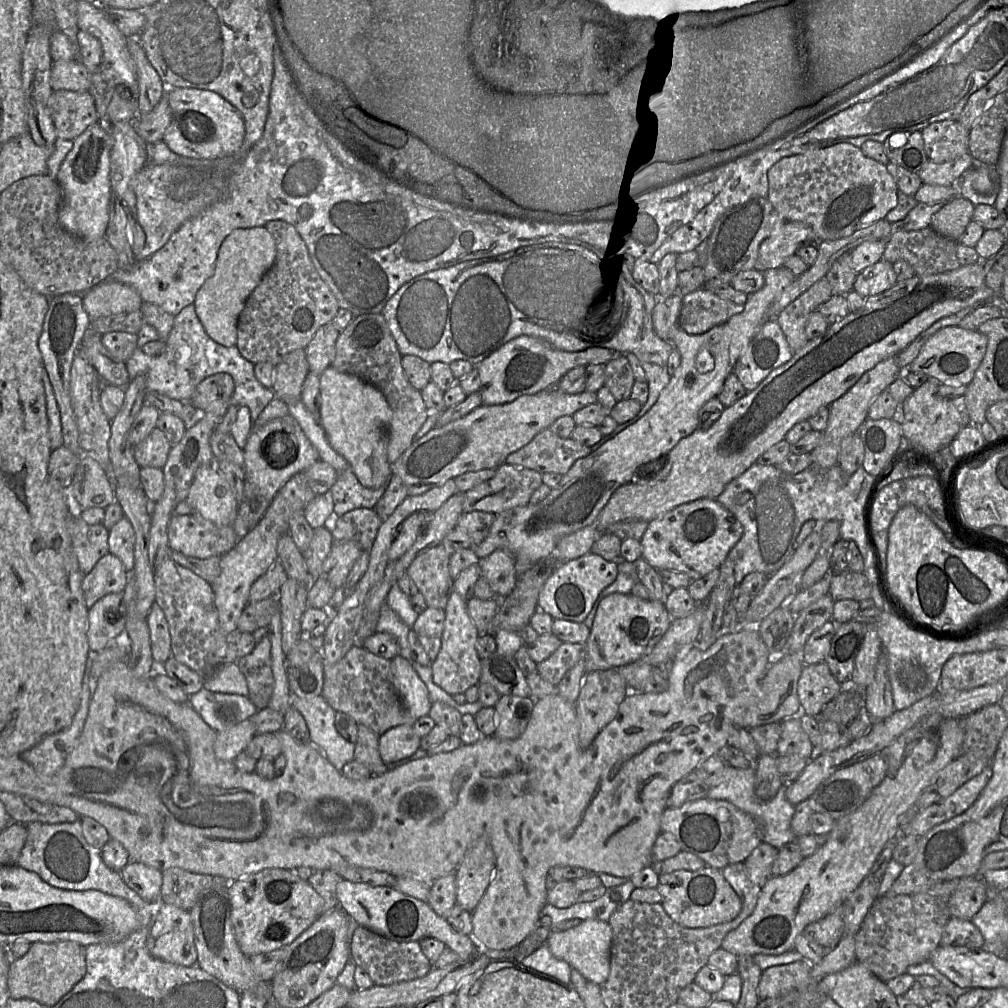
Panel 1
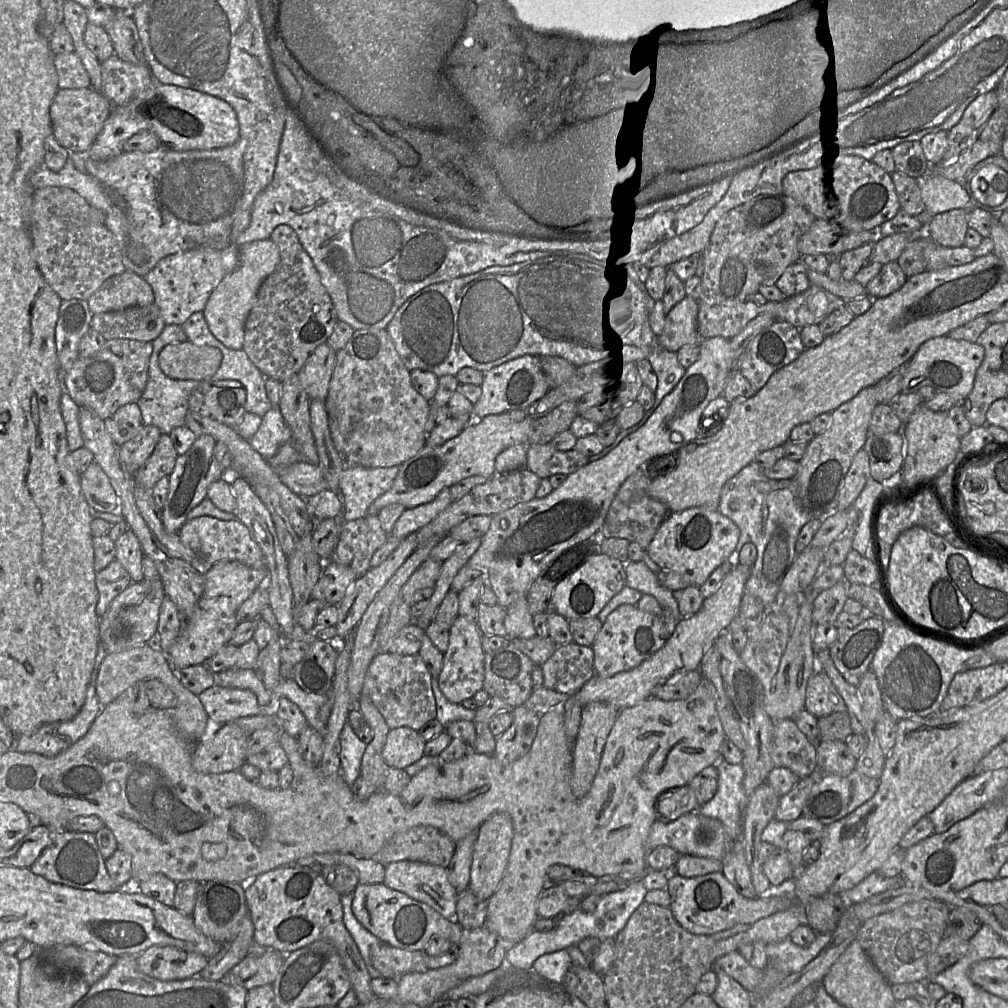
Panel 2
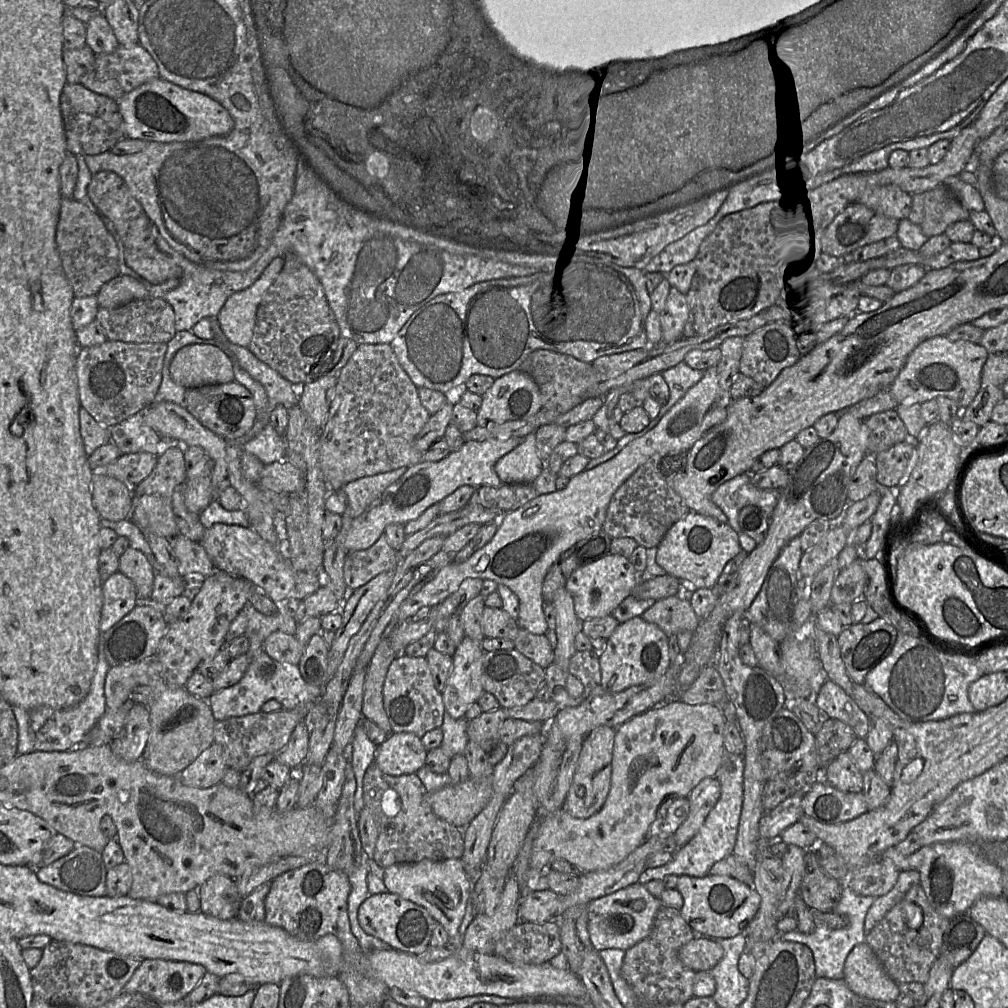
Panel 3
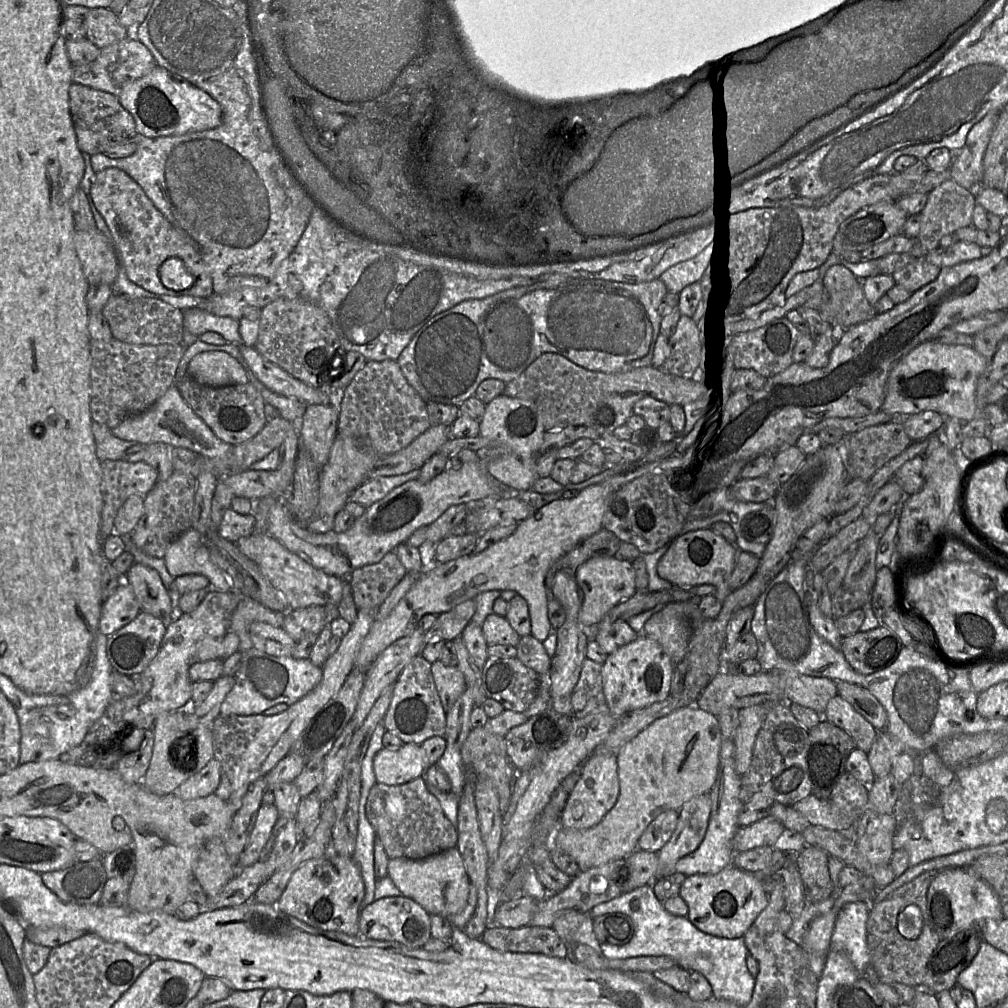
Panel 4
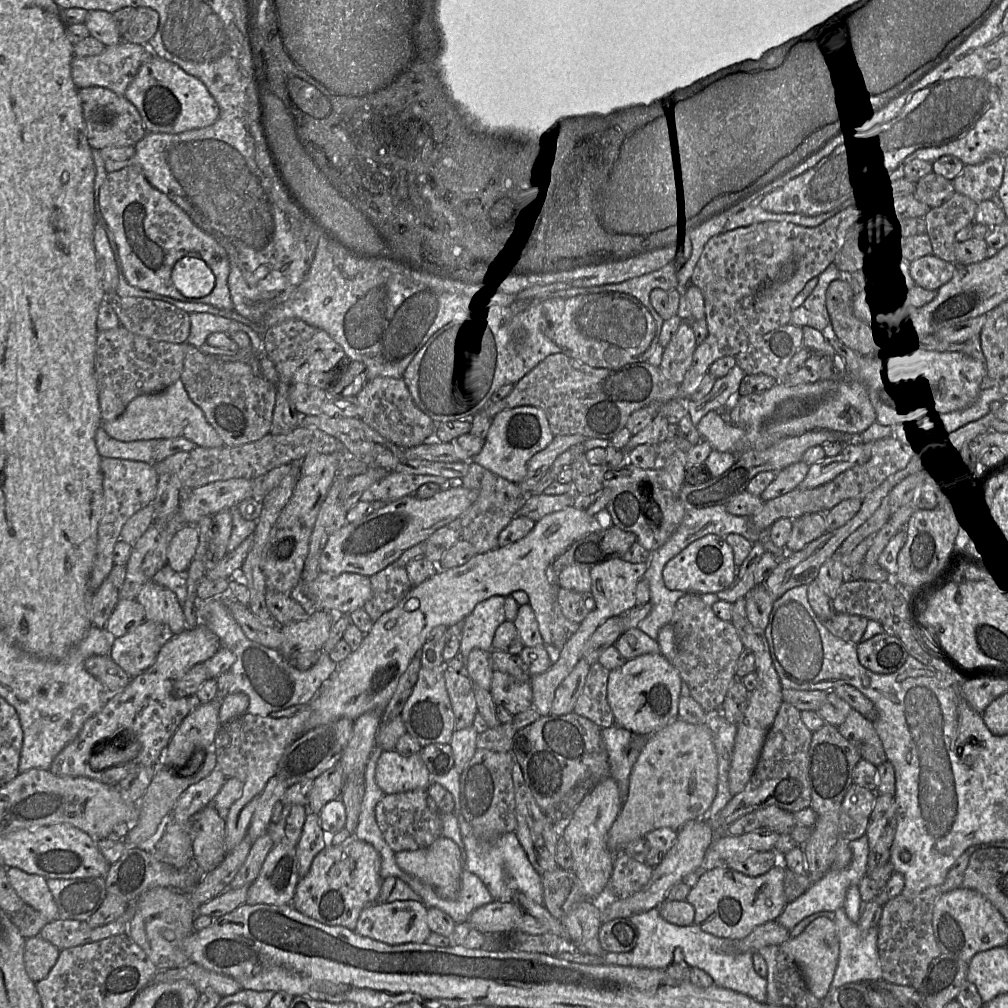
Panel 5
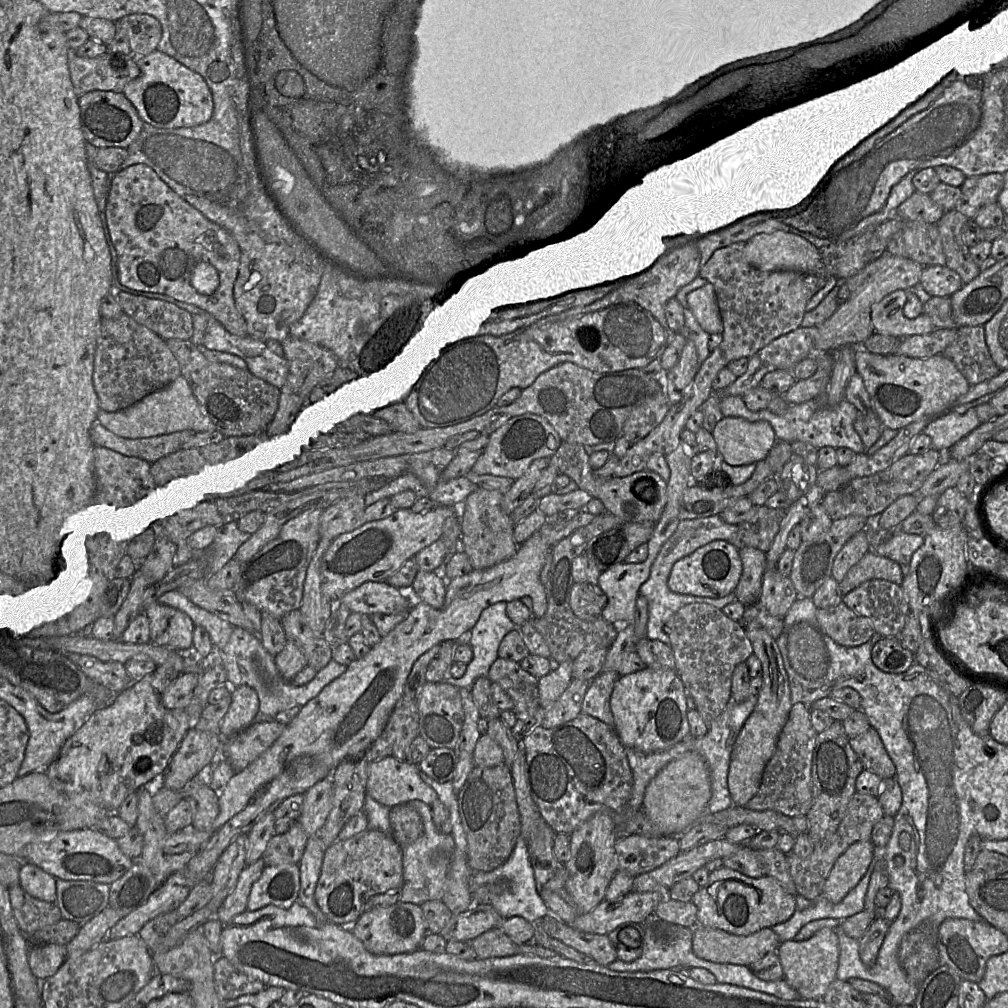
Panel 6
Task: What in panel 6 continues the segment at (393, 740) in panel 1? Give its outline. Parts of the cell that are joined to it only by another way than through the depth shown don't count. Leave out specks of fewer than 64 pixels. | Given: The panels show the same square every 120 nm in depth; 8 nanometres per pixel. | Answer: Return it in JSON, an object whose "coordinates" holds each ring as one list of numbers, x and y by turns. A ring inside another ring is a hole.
{"coordinates":[[394,757,369,762,366,794,387,807,414,800,430,806,438,799,434,789,421,779,418,765]]}

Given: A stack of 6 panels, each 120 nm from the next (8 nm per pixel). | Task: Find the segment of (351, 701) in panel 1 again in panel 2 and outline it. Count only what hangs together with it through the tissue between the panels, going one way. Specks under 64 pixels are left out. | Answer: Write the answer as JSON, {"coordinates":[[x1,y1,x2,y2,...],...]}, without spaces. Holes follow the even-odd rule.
{"coordinates":[[378,652,366,672,361,696,368,696,372,700,390,729,410,727,419,731,437,715,431,681,432,676,418,654]]}

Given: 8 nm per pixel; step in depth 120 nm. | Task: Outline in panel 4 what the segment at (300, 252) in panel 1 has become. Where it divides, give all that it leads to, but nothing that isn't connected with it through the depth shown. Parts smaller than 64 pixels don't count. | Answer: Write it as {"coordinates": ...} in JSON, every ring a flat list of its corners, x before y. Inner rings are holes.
{"coordinates":[[278,299,261,310,259,332,254,347,267,360,278,365,294,378,323,390,332,387,332,381,339,378,345,371,346,350,341,346,340,339,332,326,327,313,318,305,304,299]]}

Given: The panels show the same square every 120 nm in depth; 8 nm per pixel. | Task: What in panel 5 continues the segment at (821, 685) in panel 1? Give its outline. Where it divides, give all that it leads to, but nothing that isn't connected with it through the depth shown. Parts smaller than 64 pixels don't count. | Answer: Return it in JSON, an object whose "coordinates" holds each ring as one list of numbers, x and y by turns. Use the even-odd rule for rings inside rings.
{"coordinates":[[852,709,846,720,837,728,858,748,863,759,876,767,888,760,873,722,858,711]]}

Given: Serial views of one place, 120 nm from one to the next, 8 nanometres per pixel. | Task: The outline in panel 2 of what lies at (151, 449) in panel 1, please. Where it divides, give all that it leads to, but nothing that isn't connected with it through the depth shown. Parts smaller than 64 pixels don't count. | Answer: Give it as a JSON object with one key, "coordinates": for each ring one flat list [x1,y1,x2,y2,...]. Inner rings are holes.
{"coordinates":[[162,434,155,449,134,474,136,485,152,491,155,484,173,471,178,453,168,435]]}

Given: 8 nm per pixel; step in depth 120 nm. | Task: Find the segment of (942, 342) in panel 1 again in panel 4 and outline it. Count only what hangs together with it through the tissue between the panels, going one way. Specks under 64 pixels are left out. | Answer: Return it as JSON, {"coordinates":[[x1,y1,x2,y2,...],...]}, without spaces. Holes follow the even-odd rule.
{"coordinates":[[925,341,892,368,881,410,892,416,910,416,933,410,944,417,955,417,962,422,969,422,975,416,985,416,985,409,983,415,976,403,978,379,985,369,985,357,973,347]]}

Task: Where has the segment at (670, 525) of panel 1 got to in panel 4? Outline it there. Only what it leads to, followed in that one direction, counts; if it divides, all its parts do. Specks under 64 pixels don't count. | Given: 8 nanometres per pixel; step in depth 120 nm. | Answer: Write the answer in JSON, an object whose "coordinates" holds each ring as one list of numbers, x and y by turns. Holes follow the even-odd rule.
{"coordinates":[[712,528,690,531,678,535,670,542,667,551,658,562,657,572,662,579,671,582,673,585,697,586,711,584,716,588,714,596,723,602,724,598,732,592,728,586,728,581,735,567,738,551,740,550,738,550,733,543,715,532]]}

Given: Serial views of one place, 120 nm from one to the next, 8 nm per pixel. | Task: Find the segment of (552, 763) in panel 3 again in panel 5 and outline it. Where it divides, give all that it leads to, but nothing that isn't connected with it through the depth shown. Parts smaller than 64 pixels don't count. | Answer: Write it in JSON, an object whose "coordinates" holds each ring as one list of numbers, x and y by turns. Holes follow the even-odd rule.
{"coordinates":[[677,719,648,736,632,767,627,796,607,833,608,848,616,853,624,850,629,843,652,830,669,827,678,831,689,821,707,819,709,808,717,794,717,781,717,754,712,732,707,724,691,724]]}

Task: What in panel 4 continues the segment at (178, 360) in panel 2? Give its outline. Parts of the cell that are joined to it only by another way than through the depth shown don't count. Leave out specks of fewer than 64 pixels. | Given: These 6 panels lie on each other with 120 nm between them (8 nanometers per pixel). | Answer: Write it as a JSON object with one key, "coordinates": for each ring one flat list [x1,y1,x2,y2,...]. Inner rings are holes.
{"coordinates":[[224,351,196,354,188,363,187,375,200,384,218,387,248,382,246,369]]}

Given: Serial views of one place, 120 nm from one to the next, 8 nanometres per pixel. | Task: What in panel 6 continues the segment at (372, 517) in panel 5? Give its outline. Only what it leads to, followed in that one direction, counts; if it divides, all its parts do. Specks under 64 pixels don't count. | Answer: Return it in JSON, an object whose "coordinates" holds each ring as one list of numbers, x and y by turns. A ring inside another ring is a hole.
{"coordinates":[[434,505,423,513,400,508,386,518,368,521,351,532,339,535,331,541,321,559,323,595,336,604,341,596,365,582,387,581,406,560,440,538,445,520,453,514,456,514,455,507,443,505]]}

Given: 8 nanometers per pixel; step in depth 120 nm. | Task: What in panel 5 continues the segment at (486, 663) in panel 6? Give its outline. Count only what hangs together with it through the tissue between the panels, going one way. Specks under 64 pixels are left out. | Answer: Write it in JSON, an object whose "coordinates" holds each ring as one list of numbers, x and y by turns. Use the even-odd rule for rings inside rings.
{"coordinates":[[493,595,479,602,464,619,459,637,463,656,462,673,467,675,467,659,471,650,478,648,487,653,493,650,495,631,505,620,504,597,501,595]]}

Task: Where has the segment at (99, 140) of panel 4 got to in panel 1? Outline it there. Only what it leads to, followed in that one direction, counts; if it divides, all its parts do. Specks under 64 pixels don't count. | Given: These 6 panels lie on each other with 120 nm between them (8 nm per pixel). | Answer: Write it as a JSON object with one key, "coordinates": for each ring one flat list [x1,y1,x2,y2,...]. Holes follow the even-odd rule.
{"coordinates":[[89,91,52,92,48,107,60,139,74,141,90,125,100,120,94,97]]}

